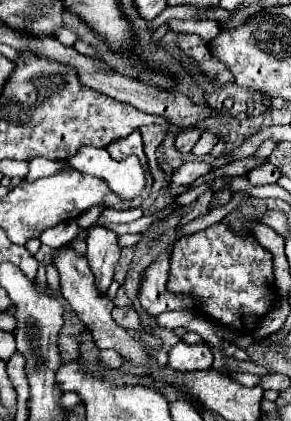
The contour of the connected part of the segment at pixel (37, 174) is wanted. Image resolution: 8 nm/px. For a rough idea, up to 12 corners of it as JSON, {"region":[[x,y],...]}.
{"region":[[34,158],[28,180],[58,174],[66,164],[58,160]]}

